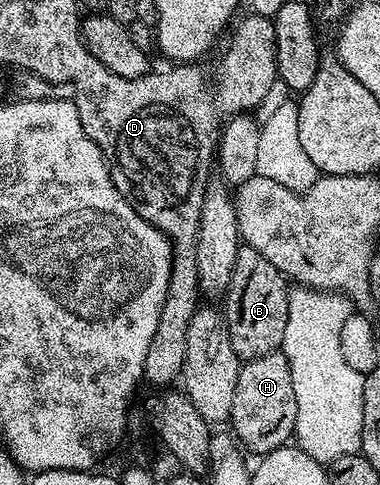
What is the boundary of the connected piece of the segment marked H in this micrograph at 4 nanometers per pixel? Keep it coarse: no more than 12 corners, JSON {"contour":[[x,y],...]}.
{"contour":[[284,353],[242,362],[229,418],[254,455],[294,438]]}

